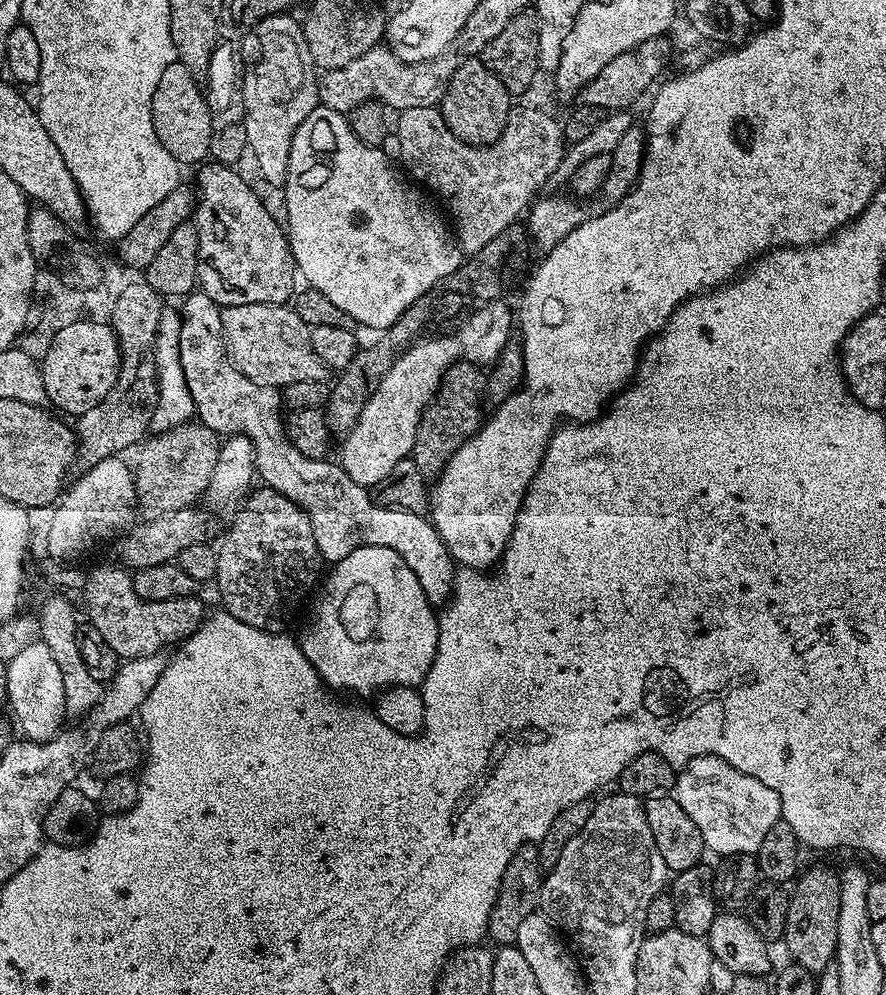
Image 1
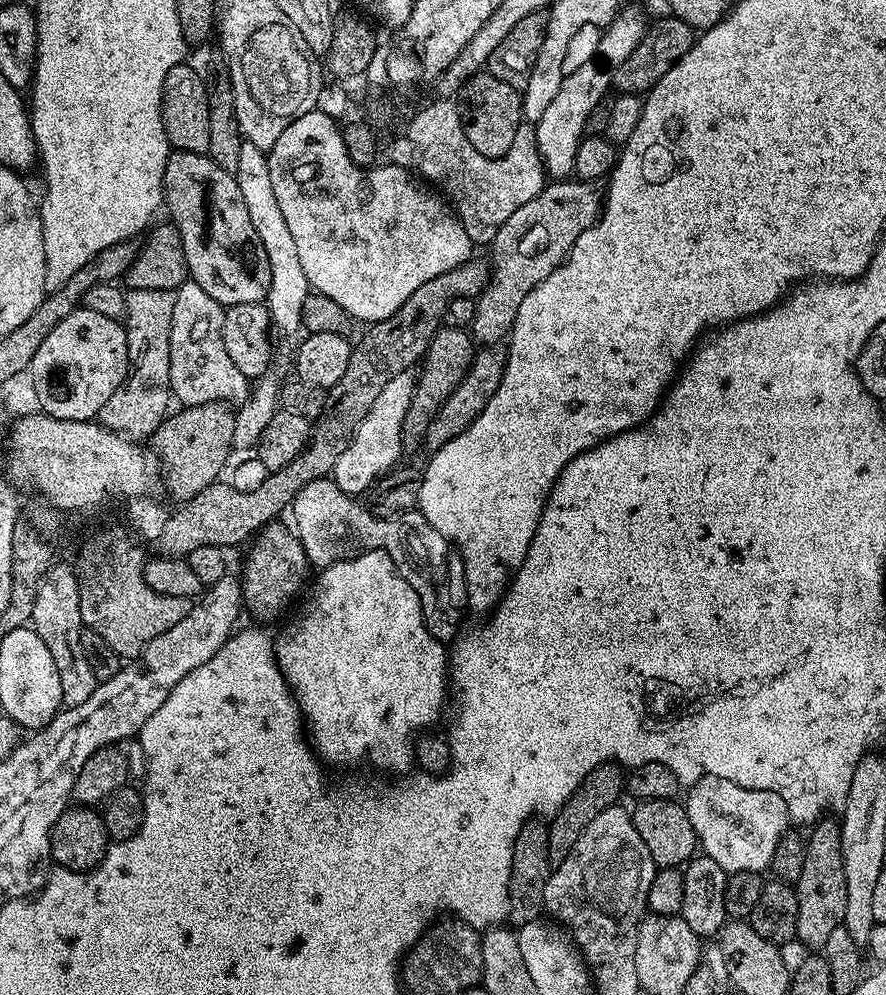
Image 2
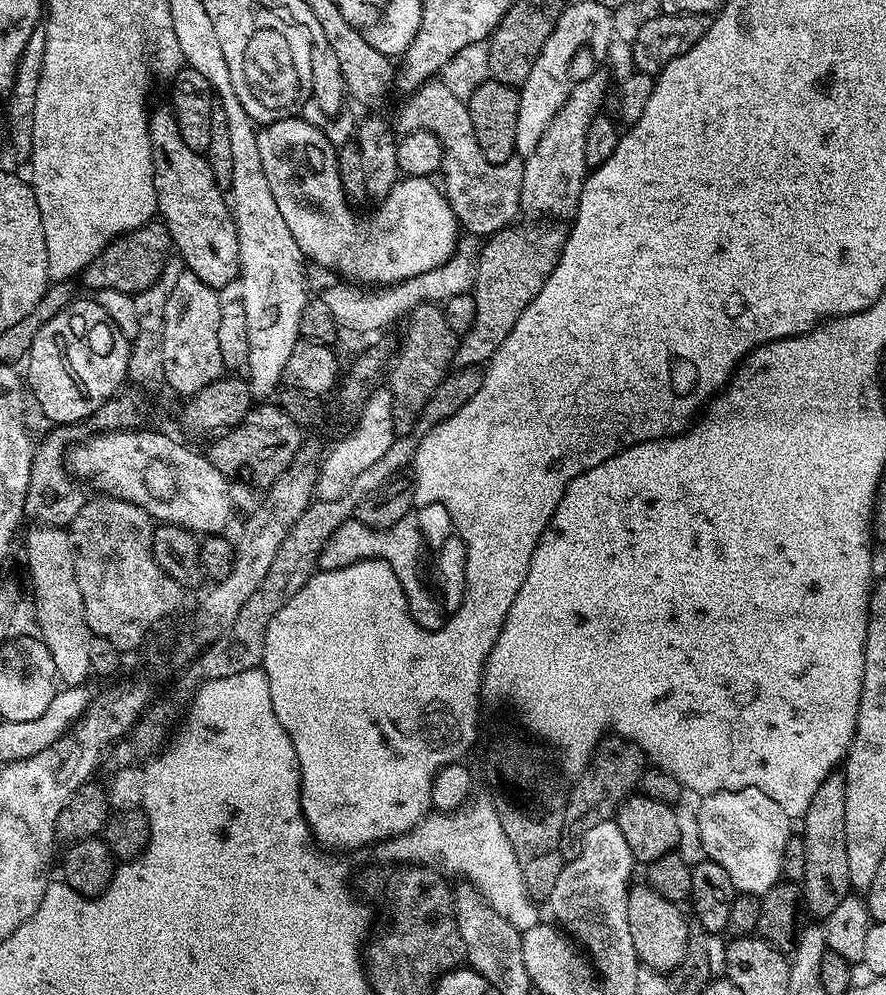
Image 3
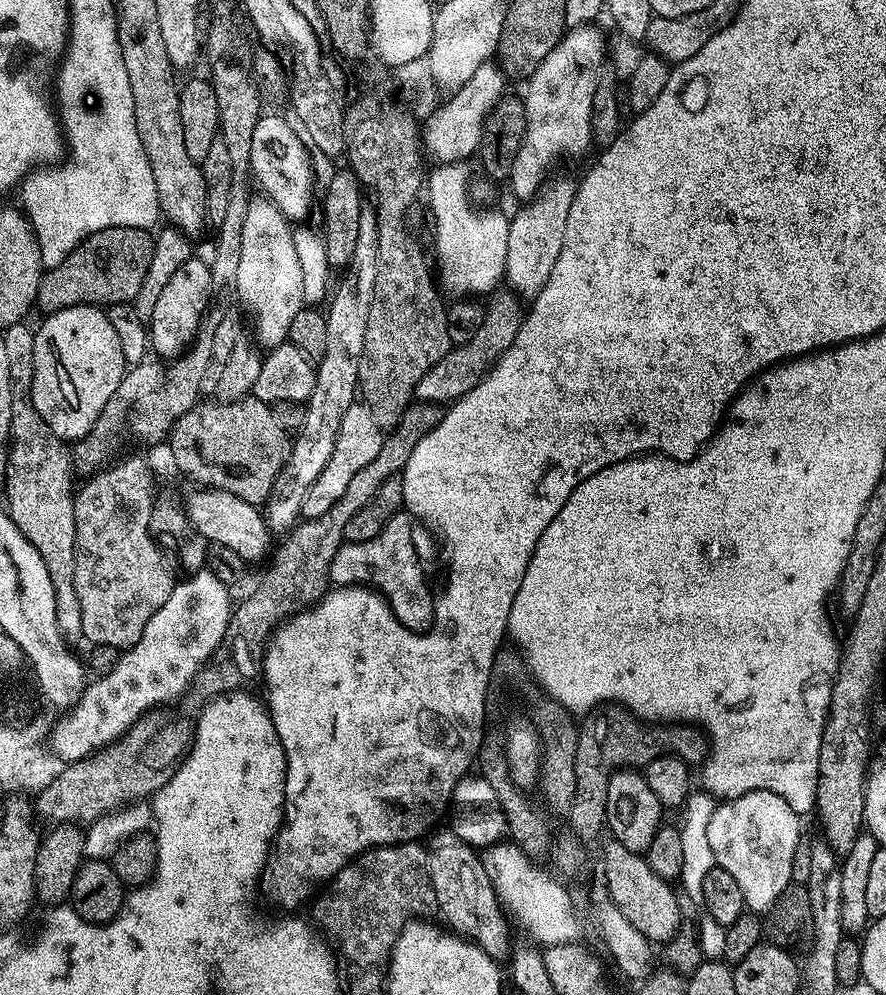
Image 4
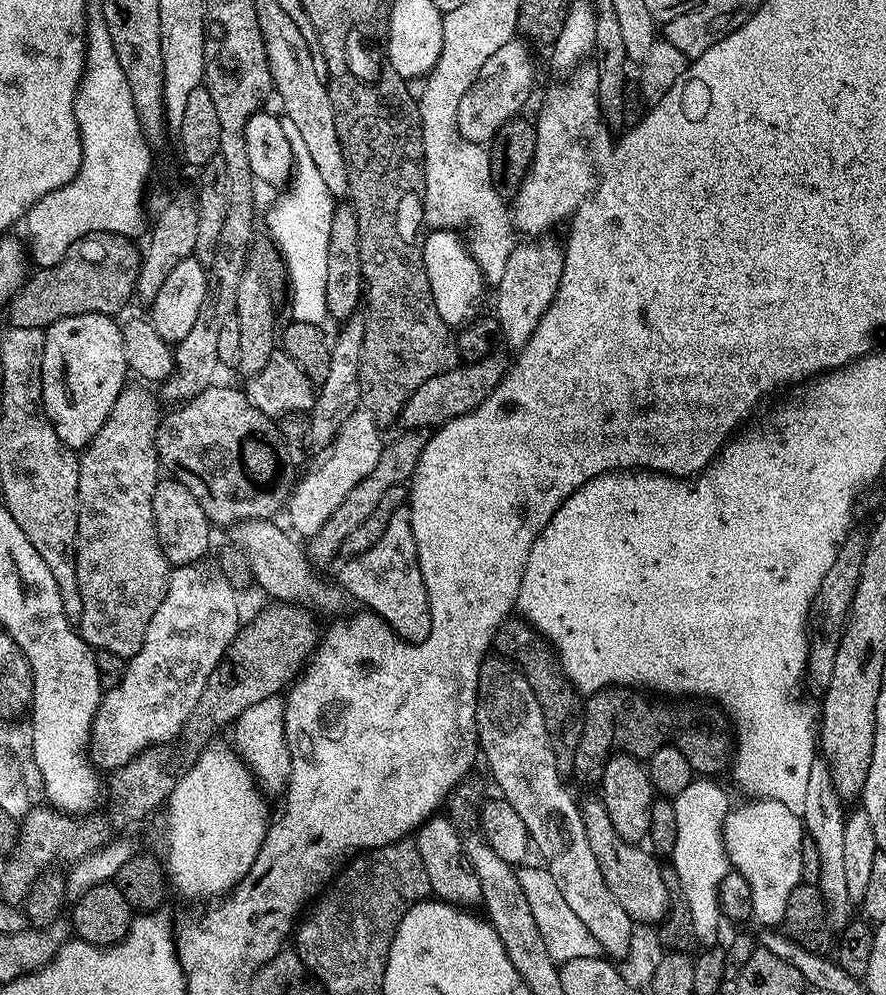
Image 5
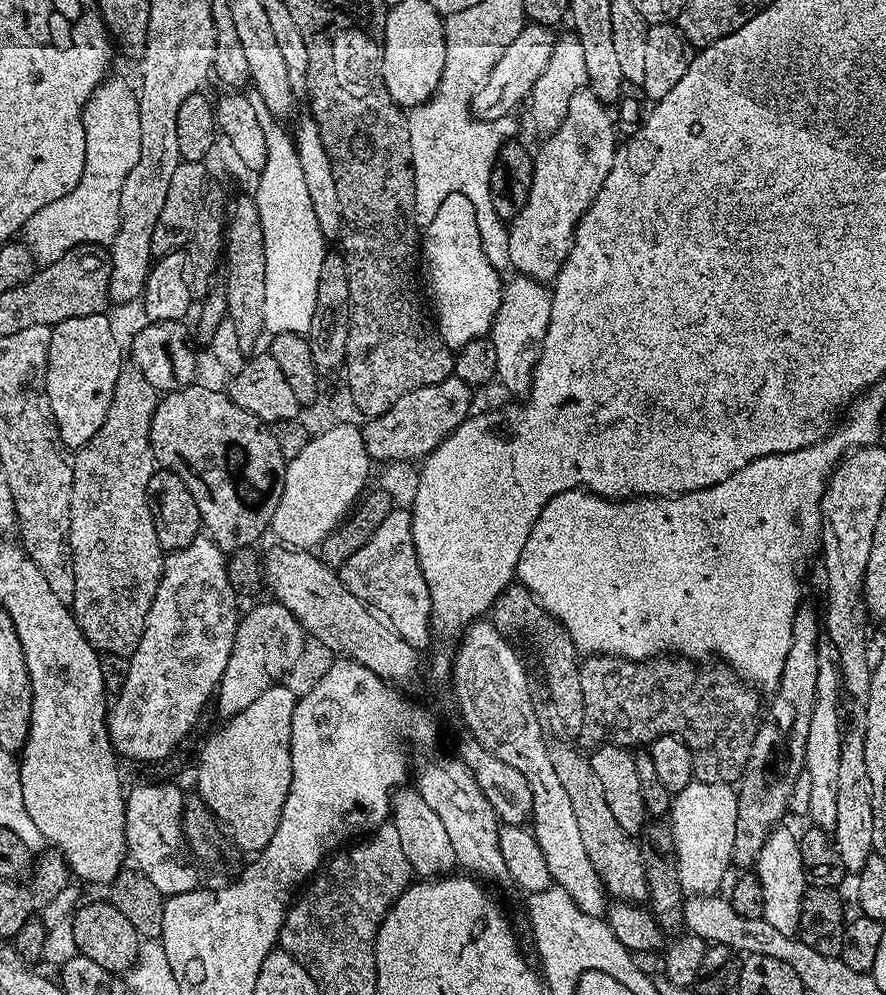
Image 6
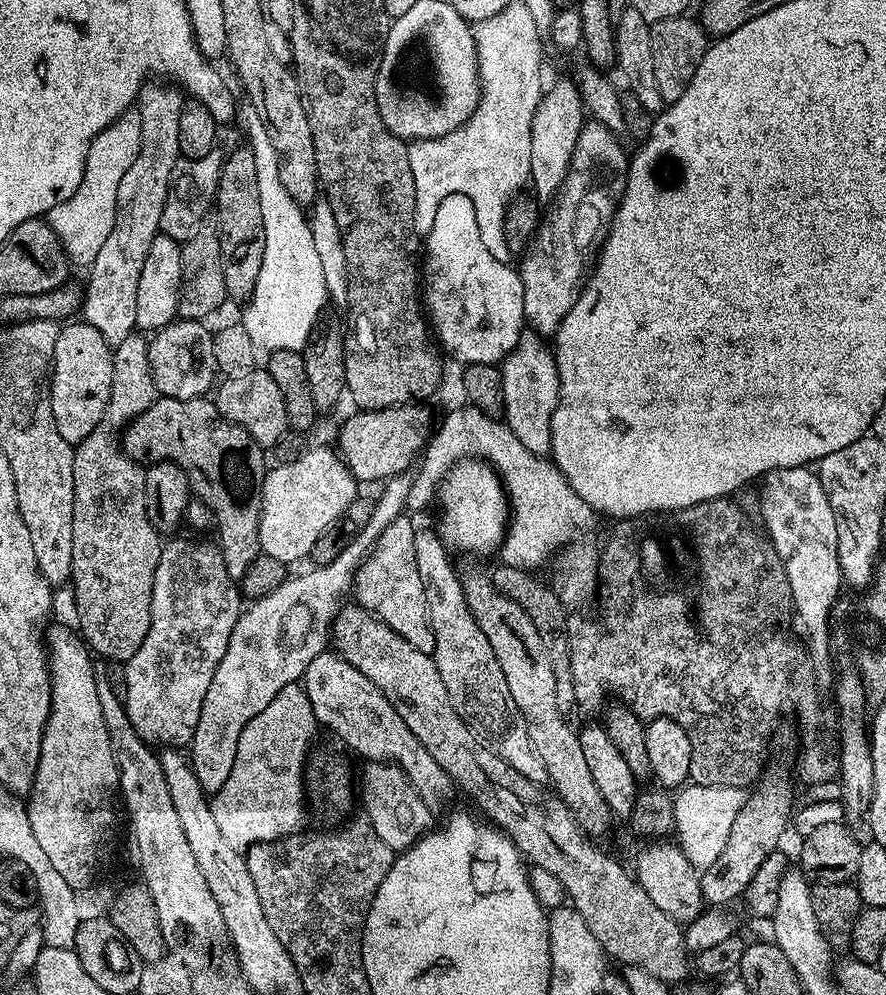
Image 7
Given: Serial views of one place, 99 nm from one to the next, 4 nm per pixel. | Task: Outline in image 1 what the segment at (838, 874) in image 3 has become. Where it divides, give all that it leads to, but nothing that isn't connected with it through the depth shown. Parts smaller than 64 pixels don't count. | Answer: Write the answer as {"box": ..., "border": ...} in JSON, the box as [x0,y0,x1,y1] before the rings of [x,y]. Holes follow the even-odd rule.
{"box":[782,868,840,974],"border":[[[812,868],[799,877],[796,893],[791,893],[784,913],[782,941],[795,963],[809,974],[819,974],[833,963],[836,954],[838,906],[840,905],[840,877],[828,868]]]}

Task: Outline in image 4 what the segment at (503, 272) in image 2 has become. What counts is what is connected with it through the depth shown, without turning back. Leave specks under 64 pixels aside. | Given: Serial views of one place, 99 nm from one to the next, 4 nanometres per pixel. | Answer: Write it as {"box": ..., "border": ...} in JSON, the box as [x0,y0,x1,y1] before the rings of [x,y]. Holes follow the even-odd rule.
{"box":[415,291,526,406],"border":[[[497,291],[491,297],[493,300],[486,304],[482,326],[478,330],[478,334],[474,334],[474,338],[470,338],[470,342],[453,346],[444,355],[442,362],[434,365],[422,378],[422,382],[418,382],[415,394],[417,401],[433,402],[444,406],[449,402],[461,400],[470,390],[474,390],[474,386],[478,386],[484,381],[488,371],[500,359],[502,353],[512,347],[526,312],[524,308],[520,309],[519,302],[521,303],[521,301],[511,291],[502,291]]]}

